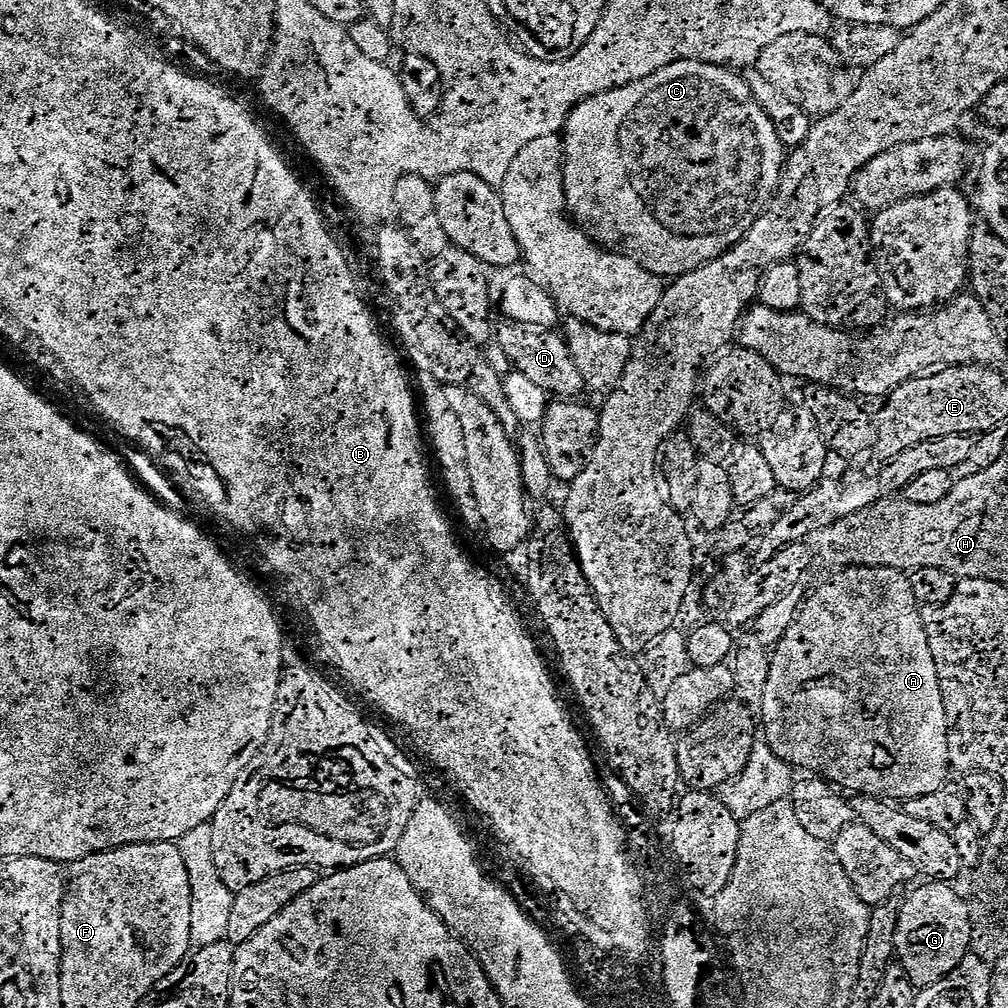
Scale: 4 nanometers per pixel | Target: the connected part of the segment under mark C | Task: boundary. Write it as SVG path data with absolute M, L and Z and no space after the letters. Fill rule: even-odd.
M679 60L670 66L662 66L662 70L638 82L630 82L621 88L582 101L568 115L568 123L562 133L562 139L565 198L571 219L596 245L612 253L629 256L634 262L640 263L646 271L663 278L684 276L687 272L698 270L704 264L709 264L711 260L718 259L723 252L728 252L739 240L743 240L750 226L758 222L758 218L768 207L768 201L776 195L776 188L780 184L780 173L784 171L786 163L786 147L775 133L774 123L764 113L763 106L752 97L750 86L746 86L743 75L737 74L727 66L707 64L697 60ZM658 116L722 116L722 134L718 136L716 144L698 144L698 140L690 140L690 136L678 136L680 130L674 130L674 126L672 128L664 126L664 122Z

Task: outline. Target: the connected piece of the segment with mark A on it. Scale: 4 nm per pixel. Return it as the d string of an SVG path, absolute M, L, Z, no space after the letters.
M849 568L835 573L829 584L813 591L805 599L796 621L786 630L774 651L771 653L769 681L766 682L765 697L759 715L762 720L762 736L766 743L793 769L805 768L805 773L819 774L823 779L847 790L852 794L864 793L867 796L887 798L892 802L913 800L949 783L950 750L948 749L948 723L946 706L942 698L942 686L938 682L938 666L934 666L934 654L930 654L930 642L926 638L921 605L910 590L908 576L894 568Z

